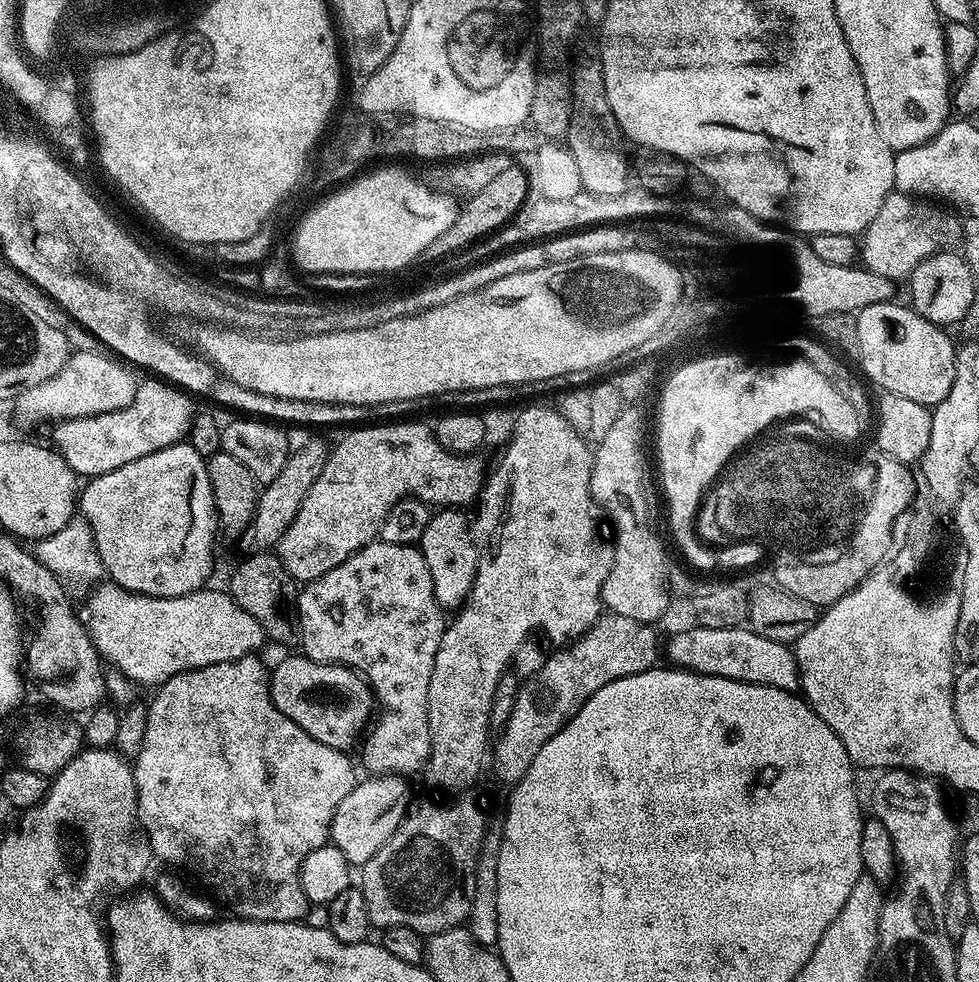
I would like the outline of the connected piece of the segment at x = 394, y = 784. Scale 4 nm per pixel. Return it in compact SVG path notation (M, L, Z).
M370 776L368 780L361 779L353 785L352 790L344 796L338 804L335 814L331 820L329 841L346 858L349 865L354 868L361 868L370 860L393 835L406 816L410 803L410 788L407 781L401 780L398 776Z

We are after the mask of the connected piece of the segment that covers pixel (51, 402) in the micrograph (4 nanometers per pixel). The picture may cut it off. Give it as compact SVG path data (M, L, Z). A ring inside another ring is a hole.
M73 351L69 355L66 366L62 370L58 370L58 374L54 374L54 378L21 391L18 397L19 415L24 415L28 420L59 422L122 410L126 406L130 406L130 402L134 402L138 383L137 377L132 377L127 370L129 371L119 359L113 358L103 351Z

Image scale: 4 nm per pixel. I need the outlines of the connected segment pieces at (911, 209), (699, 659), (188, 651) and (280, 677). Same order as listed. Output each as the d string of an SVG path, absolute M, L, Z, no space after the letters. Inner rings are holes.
M893 190L886 202L882 202L882 210L878 210L874 222L870 222L867 232L863 233L859 241L858 256L863 267L874 274L882 274L882 278L890 278L893 282L907 281L918 262L930 258L935 252L959 245L962 240L961 217L955 211L944 206L939 208L938 205L940 204Z
M695 628L669 635L666 640L666 656L669 656L675 667L686 672L697 672L703 676L721 676L747 684L758 686L774 686L778 690L796 692L800 686L800 671L795 651L782 642L774 642L774 638L762 638L762 634L754 634L751 628Z
M111 582L103 583L93 590L88 600L88 637L100 651L101 661L109 665L112 663L111 667L115 671L121 672L137 686L159 686L183 672L214 666L218 662L234 662L243 656L259 653L259 648L266 644L262 626L258 626L258 622L254 622L254 618L250 618L242 606L235 604L227 591L215 592L212 586L205 586L199 592L185 596L162 598L143 596Z
M303 654L288 656L276 669L271 669L270 687L274 706L290 722L306 730L310 738L331 748L348 750L352 743L355 745L374 716L374 692L368 681L361 673L341 664L319 664Z

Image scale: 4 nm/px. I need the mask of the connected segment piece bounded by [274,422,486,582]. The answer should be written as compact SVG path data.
M376 422L371 426L356 426L348 432L328 453L328 461L322 466L322 474L310 486L294 522L282 534L274 551L282 566L297 582L322 578L334 566L346 562L360 548L372 543L380 535L380 527L399 500L415 498L429 506L447 506L459 509L460 504L477 503L480 489L486 479L486 464L476 454L461 454L440 447L436 433L424 424L412 422Z

